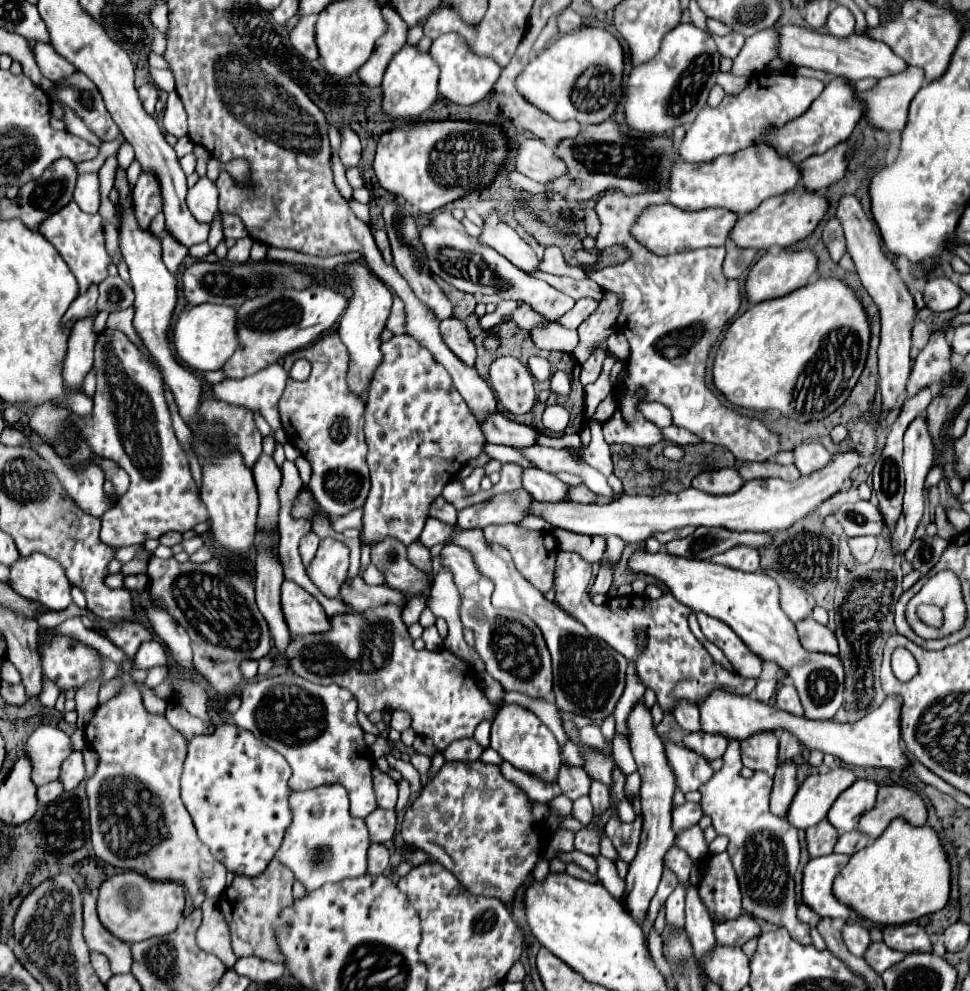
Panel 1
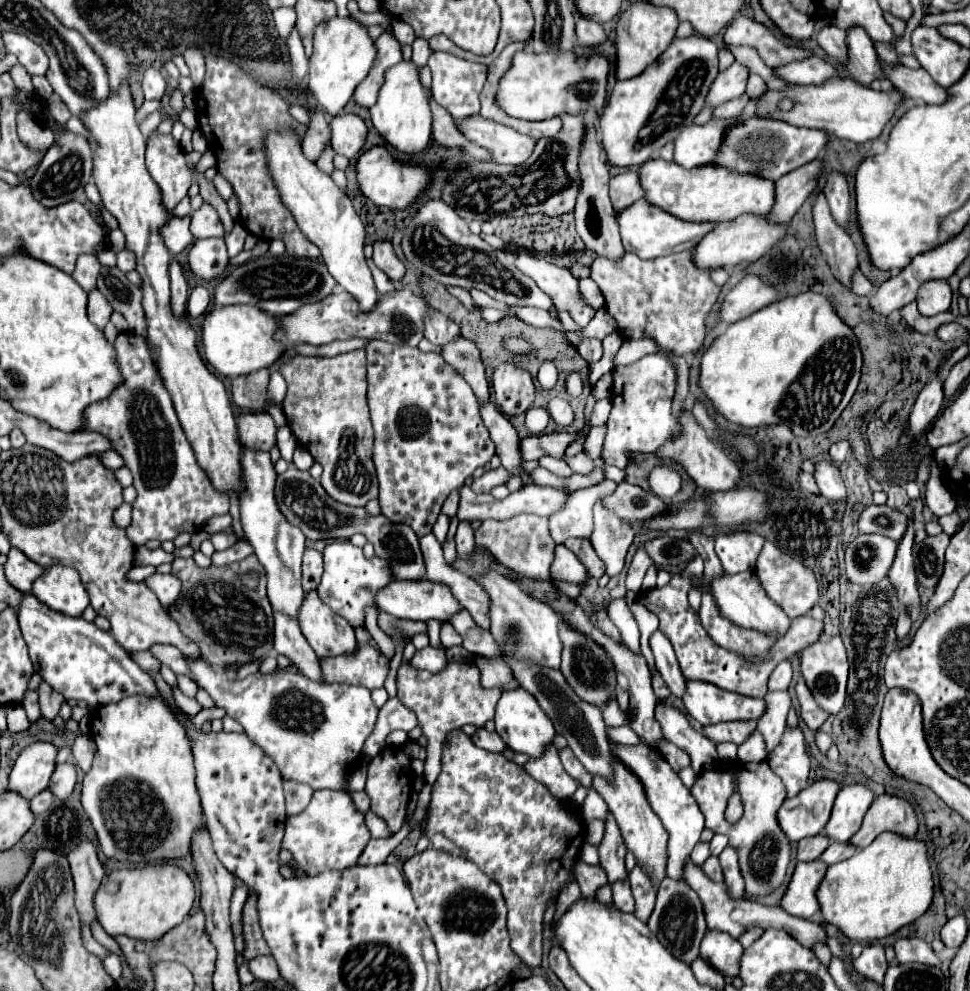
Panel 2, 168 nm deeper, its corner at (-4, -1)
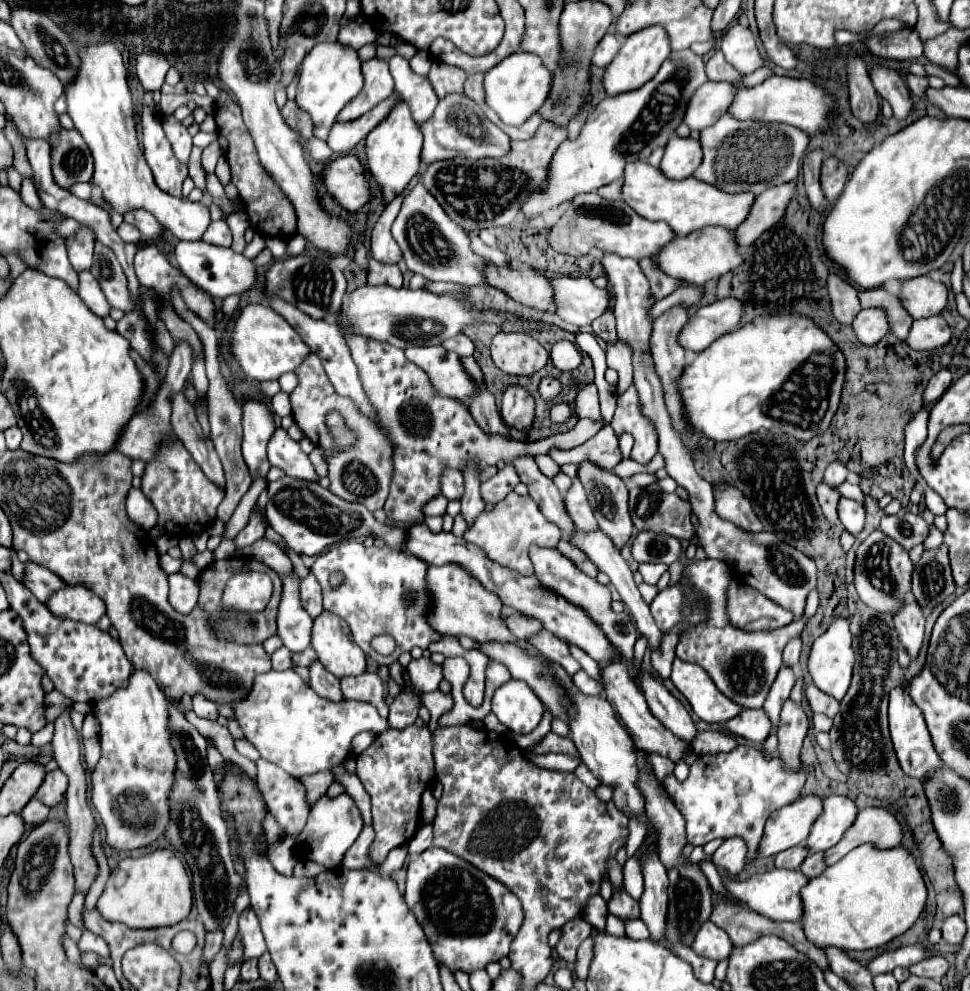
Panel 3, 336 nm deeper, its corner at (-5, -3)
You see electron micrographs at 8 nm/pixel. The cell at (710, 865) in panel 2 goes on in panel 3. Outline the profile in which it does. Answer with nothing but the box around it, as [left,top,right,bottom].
[722,868,808,920]

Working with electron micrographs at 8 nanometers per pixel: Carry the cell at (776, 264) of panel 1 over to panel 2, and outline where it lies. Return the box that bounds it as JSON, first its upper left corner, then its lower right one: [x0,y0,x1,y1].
[719,276,777,326]

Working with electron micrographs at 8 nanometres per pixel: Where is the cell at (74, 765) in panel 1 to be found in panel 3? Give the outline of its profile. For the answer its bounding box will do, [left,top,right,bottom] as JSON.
[36,770,68,806]

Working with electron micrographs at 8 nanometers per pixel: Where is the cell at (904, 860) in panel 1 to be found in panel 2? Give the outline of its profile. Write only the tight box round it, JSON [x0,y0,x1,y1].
[817,832,933,944]

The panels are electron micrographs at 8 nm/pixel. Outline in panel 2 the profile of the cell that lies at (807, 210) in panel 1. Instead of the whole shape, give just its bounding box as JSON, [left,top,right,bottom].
[693,214,783,270]

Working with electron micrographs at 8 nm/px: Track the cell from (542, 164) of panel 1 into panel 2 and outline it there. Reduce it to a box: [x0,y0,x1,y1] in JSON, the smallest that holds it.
[455,114,535,164]

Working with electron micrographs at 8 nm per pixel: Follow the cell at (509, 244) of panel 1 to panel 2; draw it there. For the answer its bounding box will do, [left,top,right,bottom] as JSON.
[515,252,597,328]

